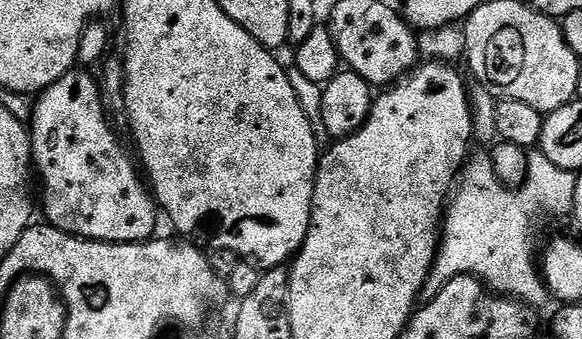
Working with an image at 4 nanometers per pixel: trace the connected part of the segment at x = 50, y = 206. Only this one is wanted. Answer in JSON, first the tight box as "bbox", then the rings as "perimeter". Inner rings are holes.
{"bbox":[28,69,160,242],"perimeter":[[[85,69],[69,70],[60,76],[60,80],[56,80],[56,84],[37,95],[28,119],[28,133],[32,166],[36,178],[42,181],[45,221],[66,234],[77,234],[79,238],[90,238],[94,242],[151,241],[156,234],[154,229],[158,226],[158,218],[160,219],[159,211],[151,191],[144,185],[136,166],[134,171],[125,148],[118,143],[110,125],[106,108],[102,105],[99,83],[95,75],[93,78]]]}

